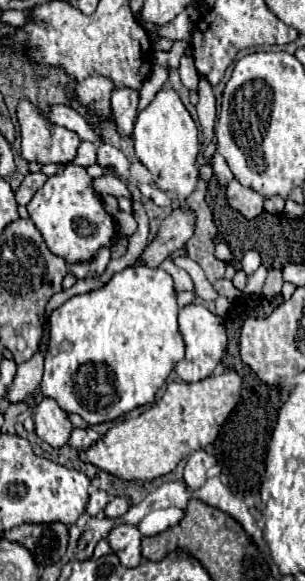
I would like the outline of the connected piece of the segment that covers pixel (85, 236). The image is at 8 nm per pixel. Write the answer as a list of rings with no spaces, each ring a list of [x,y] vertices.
[[[67,164],[67,168],[57,174],[57,176],[49,176],[49,180],[45,182],[45,186],[41,190],[35,192],[33,200],[27,204],[29,216],[33,220],[33,224],[37,226],[37,230],[43,234],[45,244],[49,246],[49,250],[61,258],[65,258],[67,262],[89,262],[93,260],[93,256],[101,250],[101,248],[109,248],[111,240],[115,238],[115,222],[113,216],[109,216],[101,204],[101,198],[95,194],[93,186],[91,186],[91,176],[85,172],[85,168],[81,166],[73,166]]]

